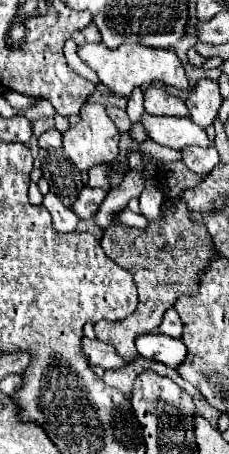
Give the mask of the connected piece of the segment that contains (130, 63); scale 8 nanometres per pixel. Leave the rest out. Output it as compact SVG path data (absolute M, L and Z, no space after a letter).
M84 43L78 47L78 55L90 69L96 71L100 83L104 83L112 93L122 97L130 97L134 87L146 89L158 83L166 83L176 89L190 87L184 67L172 49L154 49L144 45L120 45L116 49L108 49L104 43Z

